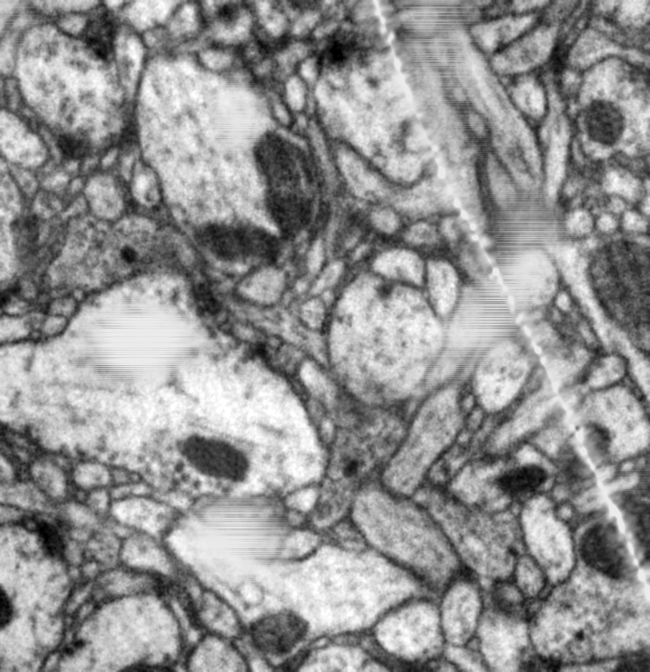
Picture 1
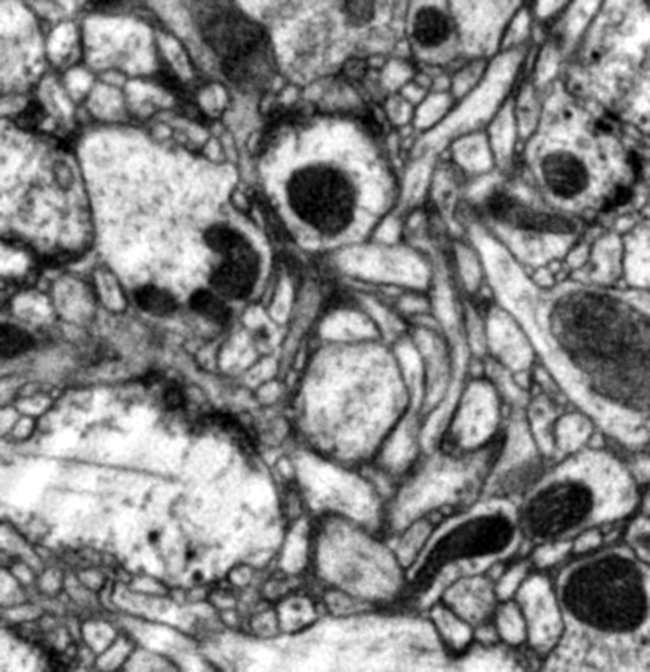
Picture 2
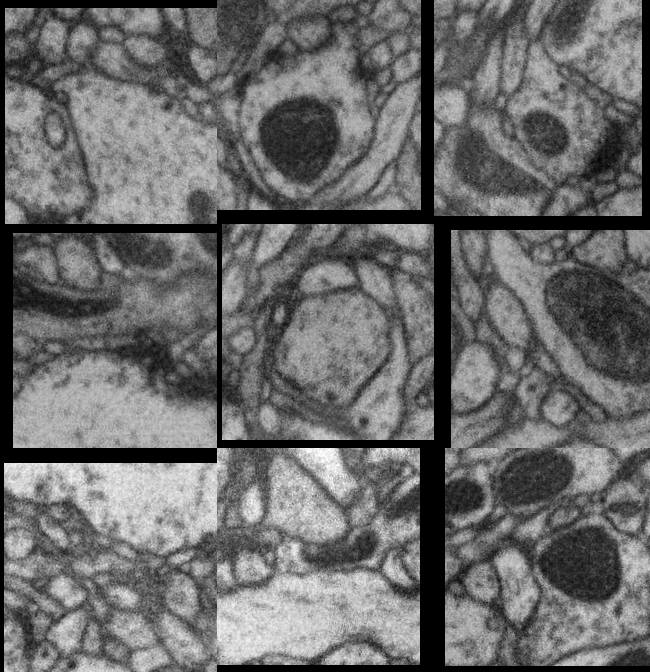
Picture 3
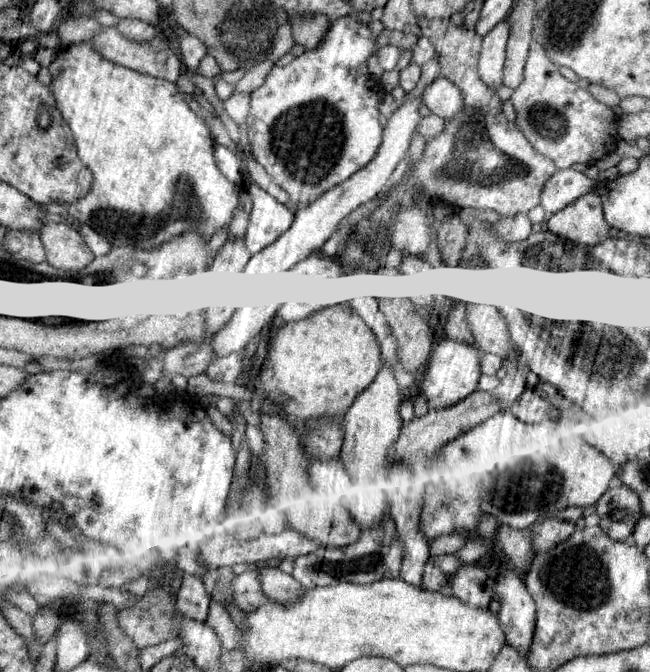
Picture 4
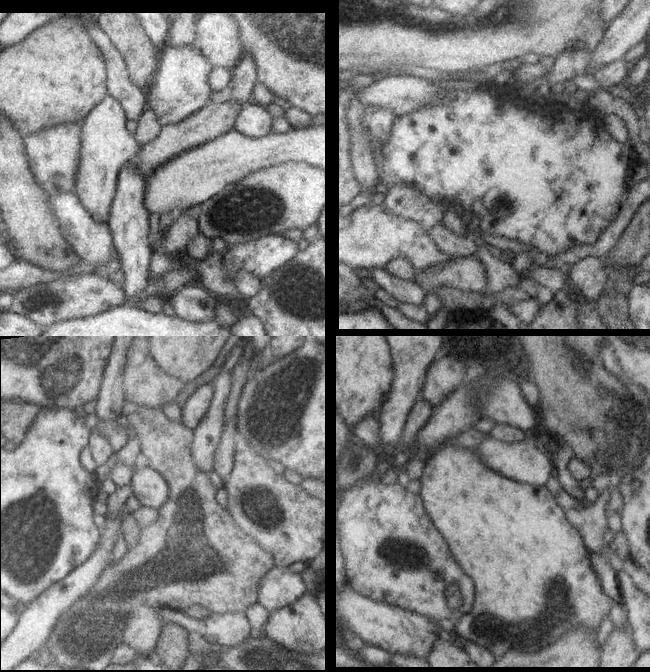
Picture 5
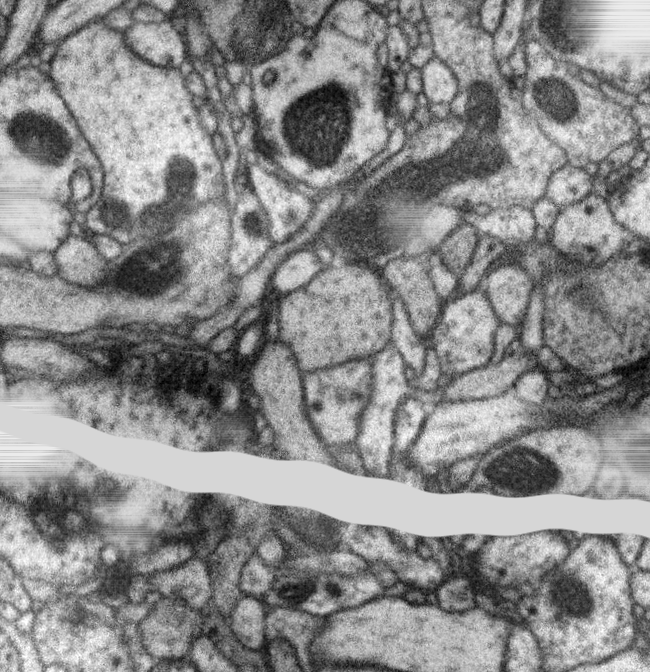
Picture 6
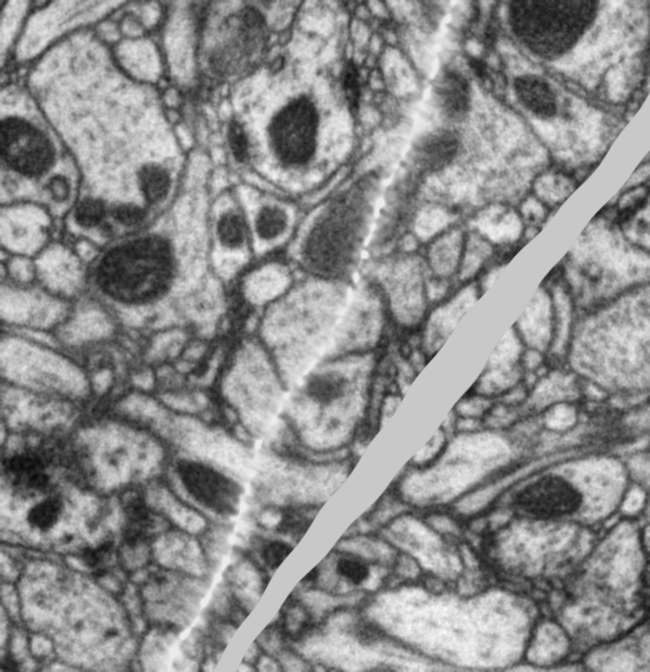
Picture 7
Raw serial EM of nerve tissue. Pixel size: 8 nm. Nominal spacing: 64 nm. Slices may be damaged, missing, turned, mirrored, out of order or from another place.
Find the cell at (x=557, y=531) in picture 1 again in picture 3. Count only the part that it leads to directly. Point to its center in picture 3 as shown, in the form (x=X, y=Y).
(x=520, y=594)

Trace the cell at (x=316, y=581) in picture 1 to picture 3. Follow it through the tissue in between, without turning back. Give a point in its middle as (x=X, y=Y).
(x=302, y=617)

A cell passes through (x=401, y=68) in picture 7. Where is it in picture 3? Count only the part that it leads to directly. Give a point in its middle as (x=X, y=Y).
(x=451, y=105)

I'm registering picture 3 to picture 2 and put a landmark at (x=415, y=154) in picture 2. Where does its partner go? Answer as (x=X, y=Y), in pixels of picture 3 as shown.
(x=393, y=104)

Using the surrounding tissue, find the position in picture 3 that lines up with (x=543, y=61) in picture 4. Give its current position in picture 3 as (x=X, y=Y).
(x=541, y=63)

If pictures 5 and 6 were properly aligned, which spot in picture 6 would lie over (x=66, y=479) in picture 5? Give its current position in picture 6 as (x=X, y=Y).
(x=361, y=76)

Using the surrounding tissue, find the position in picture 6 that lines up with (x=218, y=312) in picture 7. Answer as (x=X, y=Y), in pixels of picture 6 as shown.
(x=241, y=302)

